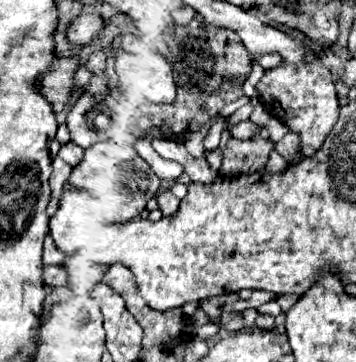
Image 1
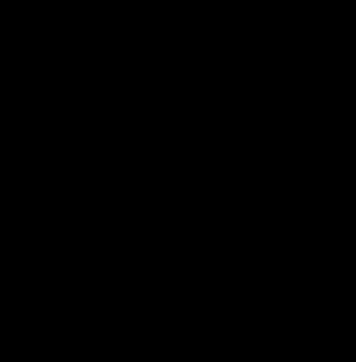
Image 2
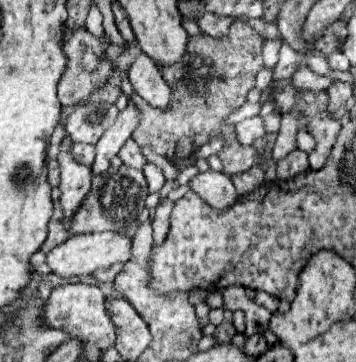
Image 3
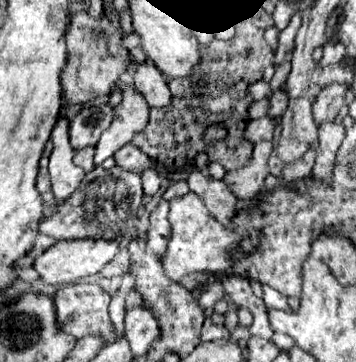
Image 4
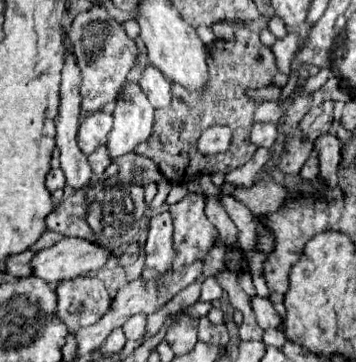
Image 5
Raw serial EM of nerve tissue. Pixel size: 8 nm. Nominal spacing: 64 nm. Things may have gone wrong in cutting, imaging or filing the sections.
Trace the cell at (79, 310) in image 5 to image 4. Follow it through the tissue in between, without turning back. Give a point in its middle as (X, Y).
(82, 309)

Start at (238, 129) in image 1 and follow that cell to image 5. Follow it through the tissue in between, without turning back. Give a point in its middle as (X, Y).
(263, 134)

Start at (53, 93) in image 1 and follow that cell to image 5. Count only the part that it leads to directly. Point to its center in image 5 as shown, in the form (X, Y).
(105, 55)

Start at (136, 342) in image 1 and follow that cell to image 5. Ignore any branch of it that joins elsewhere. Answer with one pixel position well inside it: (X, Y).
(135, 328)

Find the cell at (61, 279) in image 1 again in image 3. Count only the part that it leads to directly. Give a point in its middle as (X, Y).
(38, 261)

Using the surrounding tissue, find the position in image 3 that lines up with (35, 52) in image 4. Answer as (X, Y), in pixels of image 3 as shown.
(34, 63)

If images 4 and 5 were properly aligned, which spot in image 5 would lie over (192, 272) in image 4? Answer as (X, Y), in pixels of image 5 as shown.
(188, 272)

